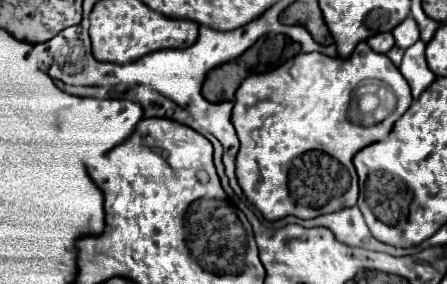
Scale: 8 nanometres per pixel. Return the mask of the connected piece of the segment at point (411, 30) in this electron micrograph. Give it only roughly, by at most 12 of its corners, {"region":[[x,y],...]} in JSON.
{"region":[[412,18],[392,30],[396,46],[410,48],[420,40]]}

